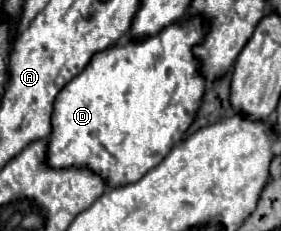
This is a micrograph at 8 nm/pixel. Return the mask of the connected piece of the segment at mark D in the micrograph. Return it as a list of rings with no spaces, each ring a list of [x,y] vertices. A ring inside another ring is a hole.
[[[195,16],[195,18],[191,18],[191,20],[187,22],[187,26],[181,26],[181,22],[175,22],[175,24],[163,28],[155,38],[145,38],[145,40],[141,40],[141,42],[129,42],[129,44],[125,44],[125,46],[121,46],[121,48],[115,46],[115,48],[109,48],[109,50],[103,50],[103,52],[95,54],[93,60],[89,62],[89,66],[87,66],[77,78],[73,78],[73,80],[57,94],[57,98],[55,98],[53,116],[51,116],[53,134],[51,134],[51,138],[47,140],[45,164],[47,164],[49,168],[55,168],[55,170],[59,170],[59,168],[87,168],[87,170],[99,174],[99,176],[105,180],[105,184],[111,186],[111,188],[113,188],[113,186],[127,186],[129,182],[141,180],[153,166],[157,166],[157,164],[165,158],[165,154],[169,154],[169,150],[173,148],[173,144],[177,144],[177,142],[183,138],[185,130],[187,130],[187,128],[191,126],[191,122],[193,122],[193,116],[195,116],[195,112],[197,112],[197,108],[199,108],[199,102],[201,102],[201,96],[203,96],[203,92],[205,92],[205,78],[197,72],[197,70],[199,70],[199,60],[193,56],[191,48],[203,40],[205,32],[207,32],[207,26],[203,26],[203,20],[201,20],[199,16]]]

